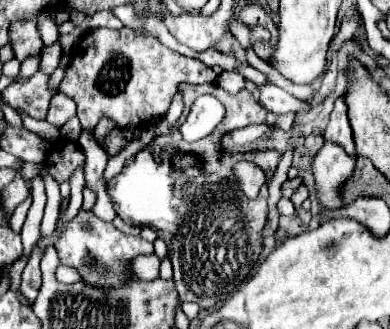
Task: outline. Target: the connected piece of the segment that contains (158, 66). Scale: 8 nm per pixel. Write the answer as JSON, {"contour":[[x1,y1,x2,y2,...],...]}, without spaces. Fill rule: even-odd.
{"contour":[[98,27,88,31,80,43,72,49,70,65,66,67,66,75,60,83,60,93,68,95,70,99,76,101,78,105,78,119,84,129,94,129,94,125,106,115,114,119,118,125,150,125,156,117,164,117,172,97,178,91,178,85,184,81,194,81,194,83,214,83,214,71,206,67,198,59,188,59,180,53,170,51,164,47,156,37,146,35,146,33,134,33,132,29,124,27,120,31,108,29,108,27]]}

